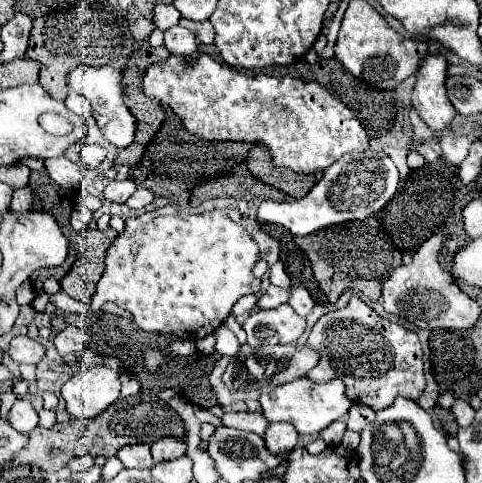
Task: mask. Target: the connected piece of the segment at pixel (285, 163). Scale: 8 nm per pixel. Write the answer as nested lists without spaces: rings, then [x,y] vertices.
[[[206,53],[192,55],[170,55],[166,61],[150,65],[144,73],[142,87],[144,95],[156,99],[162,107],[170,107],[188,133],[208,139],[208,141],[246,141],[260,143],[270,149],[276,167],[290,167],[294,173],[314,173],[324,171],[336,163],[344,153],[366,151],[370,147],[370,137],[354,113],[338,99],[330,95],[328,89],[320,87],[316,81],[302,81],[294,77],[270,77],[270,75],[240,75],[232,67],[216,63]]]

